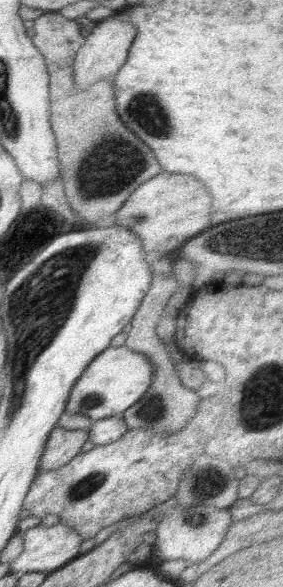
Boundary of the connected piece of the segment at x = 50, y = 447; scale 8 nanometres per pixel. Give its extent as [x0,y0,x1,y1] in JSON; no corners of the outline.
[39,425,89,472]

